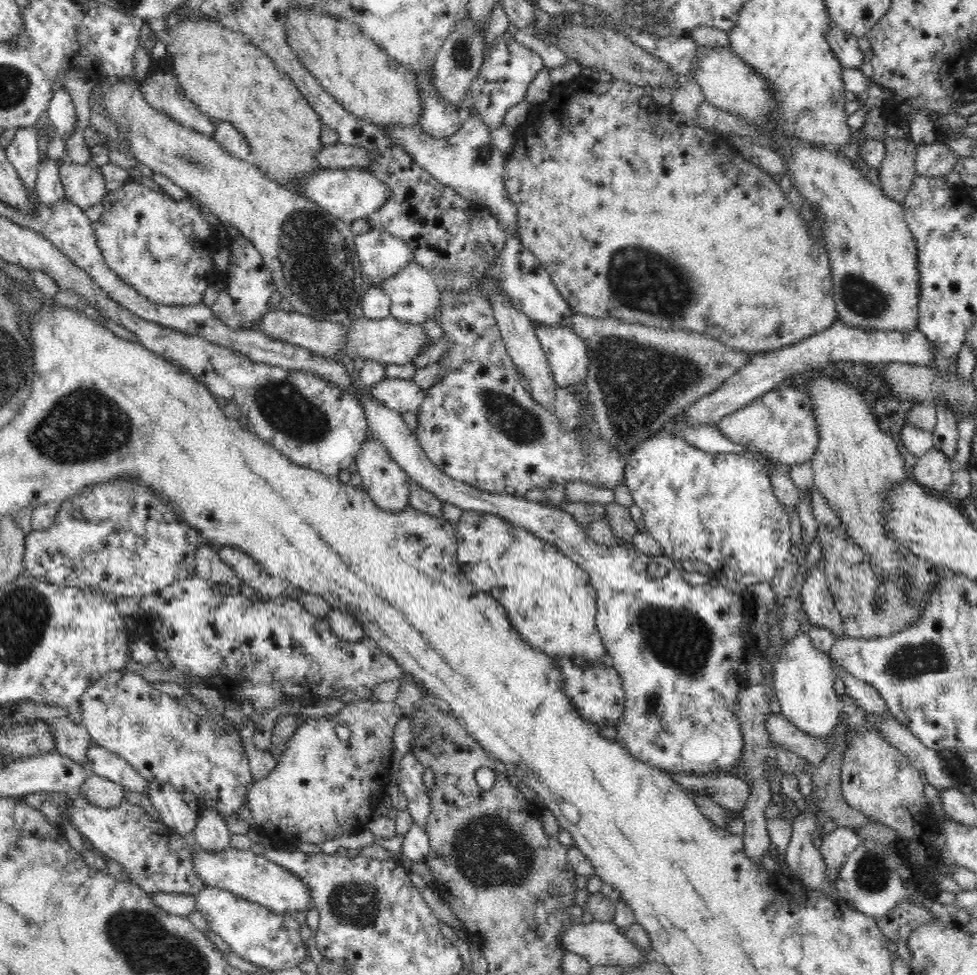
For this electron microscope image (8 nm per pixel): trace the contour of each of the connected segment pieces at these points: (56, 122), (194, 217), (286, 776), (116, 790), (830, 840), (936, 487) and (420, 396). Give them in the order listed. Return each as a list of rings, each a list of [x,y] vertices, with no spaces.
[[[65,85],[53,93],[45,116],[55,128],[55,134],[62,140],[66,141],[74,134],[78,117],[76,116],[74,102]]]
[[[130,179],[118,190],[108,191],[103,213],[93,222],[97,246],[104,261],[148,301],[171,306],[203,304],[209,287],[208,276],[215,272],[210,240],[214,230],[189,199],[176,201],[166,192],[154,191]]]
[[[374,698],[364,699],[361,701],[354,701],[346,703],[347,706],[337,712],[337,714],[325,716],[322,714],[317,717],[309,718],[305,716],[303,724],[296,729],[294,737],[291,742],[288,742],[288,748],[286,748],[282,757],[277,760],[276,768],[267,777],[257,782],[254,782],[252,786],[248,788],[248,802],[246,806],[249,808],[252,815],[252,821],[250,828],[258,832],[260,835],[267,836],[275,849],[286,850],[289,847],[296,848],[300,842],[310,842],[311,844],[322,844],[330,840],[334,840],[344,834],[358,834],[365,829],[370,818],[374,816],[374,811],[377,805],[382,802],[382,798],[385,795],[386,788],[390,784],[391,780],[391,762],[393,756],[393,734],[394,729],[398,722],[405,718],[402,714],[402,710],[398,707],[396,702],[380,702]]]
[[[88,773],[86,781],[77,793],[87,798],[94,806],[116,808],[125,800],[125,791],[120,783],[114,783],[95,773]]]
[[[837,827],[822,839],[822,846],[819,850],[823,855],[824,868],[827,870],[829,882],[836,885],[838,874],[840,874],[840,866],[861,844],[861,838],[856,834],[856,830],[848,827]]]
[[[933,446],[926,454],[922,454],[922,456],[918,457],[913,473],[914,478],[916,478],[915,482],[919,482],[919,484],[925,487],[929,492],[936,495],[942,495],[944,493],[947,496],[953,480],[953,470],[951,461],[941,450]]]
[[[402,378],[382,379],[369,391],[382,405],[400,413],[416,413],[427,394],[412,379]]]

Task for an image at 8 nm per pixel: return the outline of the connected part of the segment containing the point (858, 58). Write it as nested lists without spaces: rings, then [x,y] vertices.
[[[832,24],[826,32],[826,39],[832,52],[841,62],[843,68],[858,68],[862,66],[864,54],[858,47],[858,39],[851,33],[841,30],[837,25]]]

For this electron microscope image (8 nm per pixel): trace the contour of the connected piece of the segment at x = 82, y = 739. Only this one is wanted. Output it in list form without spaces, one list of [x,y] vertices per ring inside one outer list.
[[[68,717],[45,720],[56,738],[56,749],[60,755],[71,758],[85,768],[90,766],[87,753],[94,744],[83,724],[74,724]]]

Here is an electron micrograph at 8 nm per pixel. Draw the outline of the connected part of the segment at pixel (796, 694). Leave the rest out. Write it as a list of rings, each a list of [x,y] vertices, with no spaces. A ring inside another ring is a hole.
[[[800,629],[795,636],[780,650],[778,661],[774,662],[774,694],[780,703],[781,714],[805,734],[812,735],[816,739],[828,739],[833,736],[839,726],[841,704],[838,703],[838,694],[834,689],[836,670],[831,662],[830,656],[824,651],[818,650],[811,641],[810,636]]]

